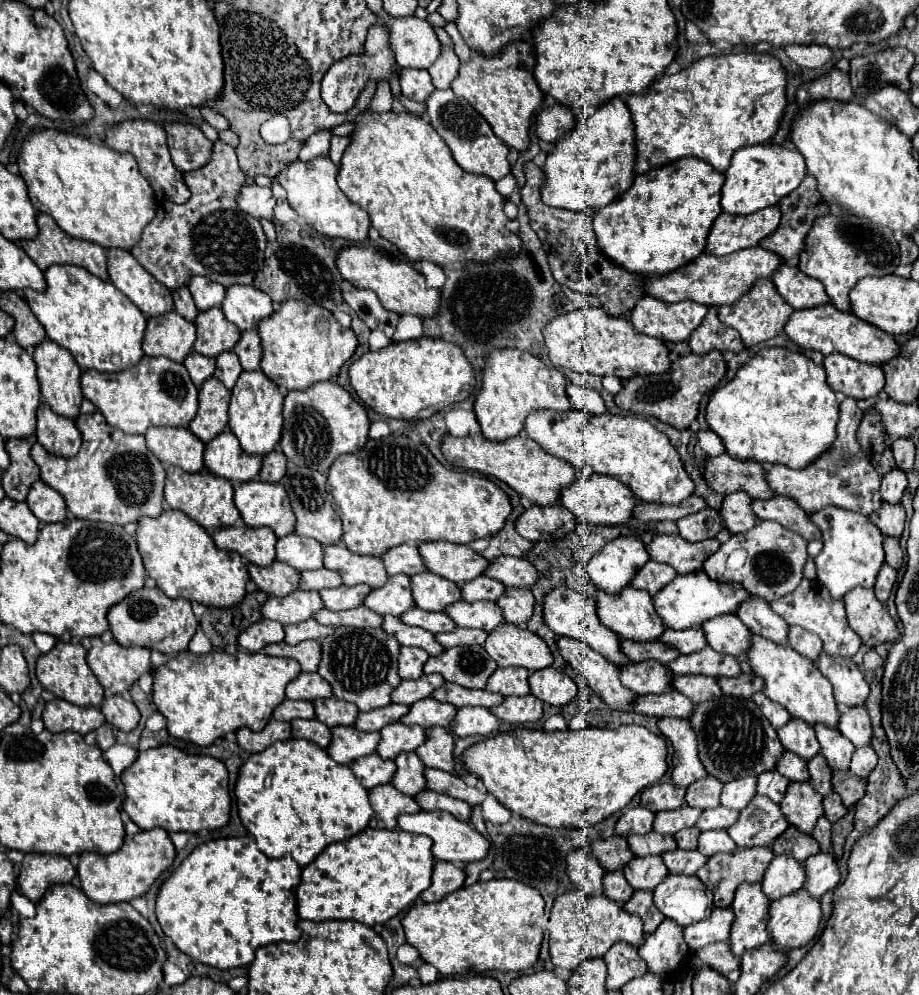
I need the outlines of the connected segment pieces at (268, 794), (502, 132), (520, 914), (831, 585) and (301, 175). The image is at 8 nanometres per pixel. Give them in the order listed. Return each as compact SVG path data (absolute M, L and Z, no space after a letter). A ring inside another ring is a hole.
M285 740L271 744L265 752L251 754L249 760L239 770L239 780L235 786L237 808L247 835L255 840L261 852L271 858L293 856L297 864L307 866L315 860L329 844L347 840L369 826L373 808L369 802L369 792L355 778L349 766L335 764L327 750L311 744L309 740Z
M521 40L509 44L499 56L487 58L479 56L477 52L471 54L471 60L461 64L459 76L451 84L451 90L465 98L493 128L495 136L507 146L517 152L525 152L531 144L529 140L529 126L535 110L543 102L543 92L539 90L533 70L537 58L535 50L529 40Z
M495 878L463 886L441 902L413 906L403 918L403 928L407 942L443 976L463 976L463 970L469 968L477 972L523 972L539 958L543 932L537 920L543 916L543 908L545 900L537 888Z
M823 508L823 512L811 514L811 520L823 532L823 550L815 558L817 578L831 592L831 596L843 598L857 586L873 588L879 568L885 564L883 534L879 528L869 518L841 508Z
M319 158L311 160L311 164L307 162L291 164L283 172L279 172L277 180L287 190L287 200L291 208L321 236L343 238L355 244L363 244L369 238L369 228L371 228L369 214L357 204L349 202L349 198L337 186L337 174L339 168L329 158Z

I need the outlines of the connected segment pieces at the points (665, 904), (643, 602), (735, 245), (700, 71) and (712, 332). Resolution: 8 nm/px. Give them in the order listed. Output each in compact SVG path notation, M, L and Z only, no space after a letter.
M669 874L667 880L655 888L653 902L659 912L683 928L705 920L713 910L713 902L705 884L697 876L683 874Z
M625 588L623 596L603 596L603 592L599 592L597 596L597 614L599 620L603 622L603 626L607 626L609 630L613 630L617 636L625 638L625 640L633 640L633 642L651 642L651 640L659 640L661 634L667 630L665 622L661 620L661 616L655 612L655 604L653 598L637 588Z
M777 206L765 208L763 212L755 212L749 216L731 216L721 212L711 228L705 252L713 256L723 256L757 246L765 236L777 230L779 220L781 212Z
M727 54L707 56L683 68L679 74L663 76L651 84L643 96L629 96L627 106L631 110L637 132L637 174L647 174L655 168L671 164L683 156L695 156L709 162L715 170L725 172L731 164L735 150L751 144L763 144L771 140L787 108L787 72L781 62L771 54Z
M715 306L711 308L711 312L703 320L703 324L691 334L689 346L695 354L707 354L711 350L739 354L745 350L745 344L743 344L739 332L735 332L733 328L729 328L717 320Z

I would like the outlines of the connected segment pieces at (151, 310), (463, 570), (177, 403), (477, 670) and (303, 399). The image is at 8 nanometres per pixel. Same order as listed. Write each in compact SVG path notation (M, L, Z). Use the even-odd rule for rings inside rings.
M107 250L109 280L149 318L173 310L173 296L125 250Z
M423 542L419 552L429 568L451 582L469 582L485 574L489 560L477 554L471 546L459 546L451 542Z
M145 356L135 368L129 368L127 372L83 372L81 388L85 398L97 406L105 420L125 434L145 434L151 426L187 428L199 410L199 390L193 384L187 368L161 356Z
M475 644L475 646L455 646L445 650L441 656L429 658L423 672L425 674L437 672L447 682L483 690L495 668L497 664L485 652L485 648Z
M323 382L307 388L307 392L289 392L283 408L283 440L281 450L289 462L307 466L327 474L331 464L343 454L355 454L369 440L369 418L365 408L337 382Z

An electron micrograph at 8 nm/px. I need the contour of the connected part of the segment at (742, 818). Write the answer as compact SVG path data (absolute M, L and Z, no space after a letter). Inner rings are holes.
M755 796L741 810L737 824L733 824L727 832L739 848L771 848L787 826L789 824L777 804L771 804L765 796Z

